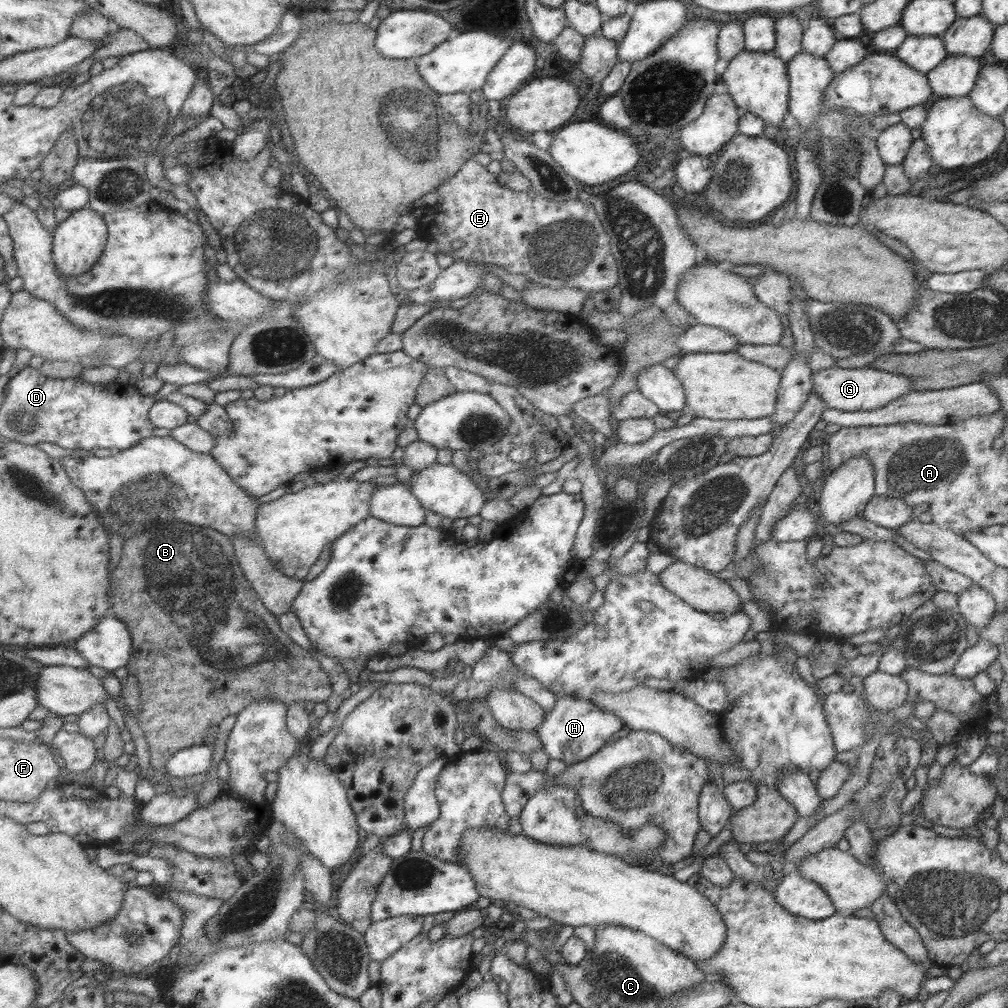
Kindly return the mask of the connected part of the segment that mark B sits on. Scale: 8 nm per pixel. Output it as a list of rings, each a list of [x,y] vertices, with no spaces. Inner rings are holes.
[[[173,522],[163,526],[163,530],[153,528],[142,531],[142,534],[132,536],[122,544],[120,560],[117,566],[110,572],[110,589],[108,601],[110,613],[127,626],[132,641],[132,652],[126,669],[129,676],[133,677],[139,686],[139,708],[137,715],[138,727],[148,744],[150,769],[155,772],[165,773],[167,760],[178,750],[193,745],[203,745],[209,740],[209,728],[218,725],[222,718],[229,714],[240,713],[247,708],[252,701],[275,700],[283,702],[286,706],[293,702],[313,701],[325,703],[332,694],[331,682],[327,672],[321,668],[321,664],[311,656],[310,650],[305,650],[294,644],[287,634],[284,634],[278,626],[278,618],[271,614],[258,599],[256,592],[246,581],[235,558],[231,539],[223,536],[209,536],[205,538],[204,526],[189,525],[185,522]]]

